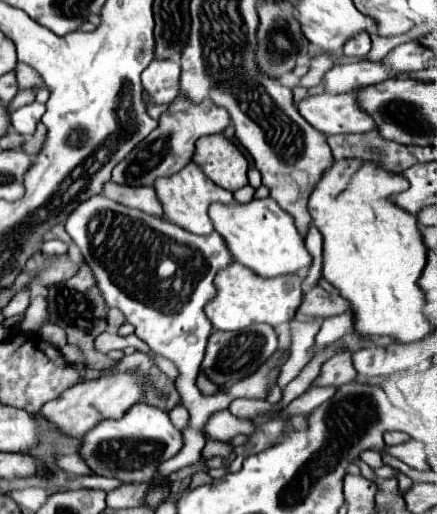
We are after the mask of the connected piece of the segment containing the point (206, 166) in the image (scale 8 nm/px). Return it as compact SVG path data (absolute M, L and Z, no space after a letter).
M221 133L201 137L191 161L199 165L215 185L227 191L237 191L247 185L247 159Z

